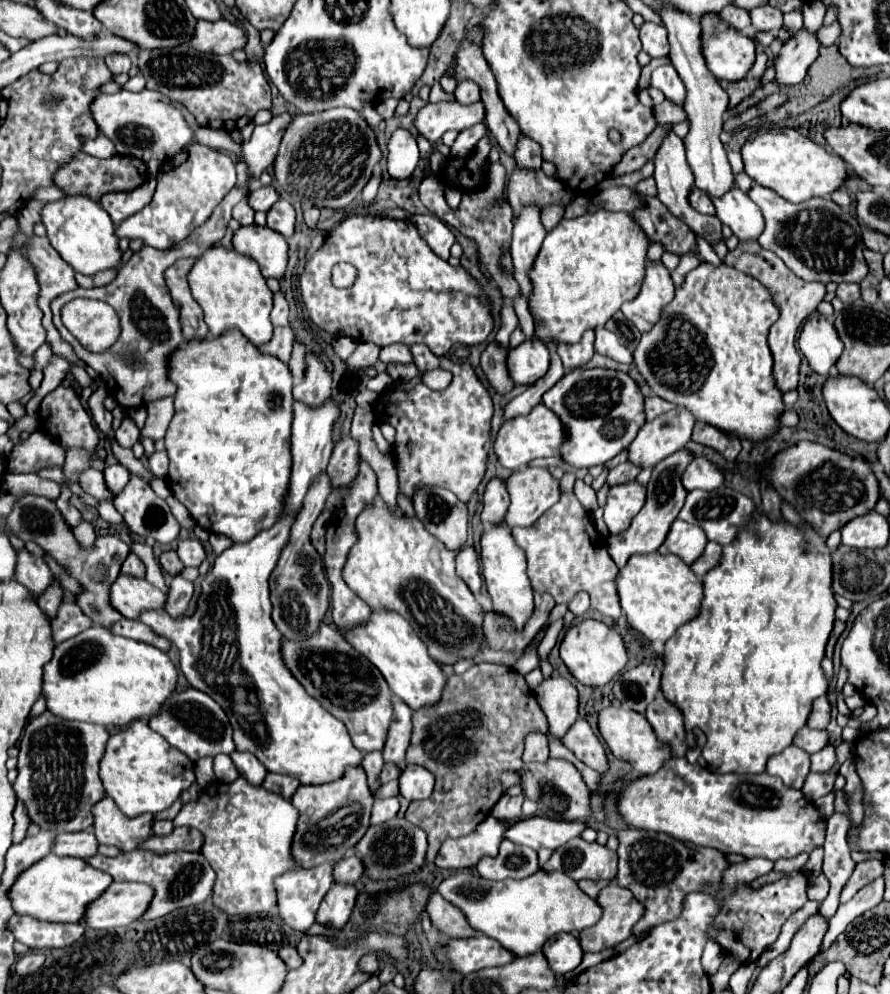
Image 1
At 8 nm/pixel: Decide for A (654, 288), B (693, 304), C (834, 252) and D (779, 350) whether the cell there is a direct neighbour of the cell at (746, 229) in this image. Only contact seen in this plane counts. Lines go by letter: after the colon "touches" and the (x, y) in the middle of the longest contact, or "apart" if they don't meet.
A: apart
B: apart
C: touches (760, 212)
D: touches (748, 241)

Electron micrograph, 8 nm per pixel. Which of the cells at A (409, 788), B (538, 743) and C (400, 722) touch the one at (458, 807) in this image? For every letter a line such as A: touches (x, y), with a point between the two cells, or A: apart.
A: touches (428, 772)
B: touches (524, 742)
C: touches (411, 736)

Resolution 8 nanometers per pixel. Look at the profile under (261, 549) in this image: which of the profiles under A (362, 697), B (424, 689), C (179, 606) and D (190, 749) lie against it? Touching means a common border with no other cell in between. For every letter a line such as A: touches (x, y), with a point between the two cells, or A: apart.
A: touches (317, 700)
B: apart
C: touches (171, 616)
D: touches (223, 711)

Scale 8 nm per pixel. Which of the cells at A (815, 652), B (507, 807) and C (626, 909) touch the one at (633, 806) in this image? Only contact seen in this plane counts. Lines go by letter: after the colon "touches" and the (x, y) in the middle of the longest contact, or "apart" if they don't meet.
A: touches (734, 773)
B: apart
C: apart

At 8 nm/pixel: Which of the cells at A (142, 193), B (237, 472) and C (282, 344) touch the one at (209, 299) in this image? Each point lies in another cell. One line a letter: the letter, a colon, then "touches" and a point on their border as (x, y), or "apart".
A: apart
B: touches (240, 332)
C: touches (270, 339)

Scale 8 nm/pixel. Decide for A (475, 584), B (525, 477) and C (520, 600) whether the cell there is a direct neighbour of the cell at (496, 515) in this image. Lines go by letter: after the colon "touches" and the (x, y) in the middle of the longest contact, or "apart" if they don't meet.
A: apart
B: touches (509, 500)
C: touches (494, 525)

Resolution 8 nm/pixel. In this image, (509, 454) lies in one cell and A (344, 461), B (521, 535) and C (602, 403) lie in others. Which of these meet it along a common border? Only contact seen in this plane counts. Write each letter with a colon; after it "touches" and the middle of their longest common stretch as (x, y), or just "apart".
A: apart
B: apart
C: touches (559, 421)

